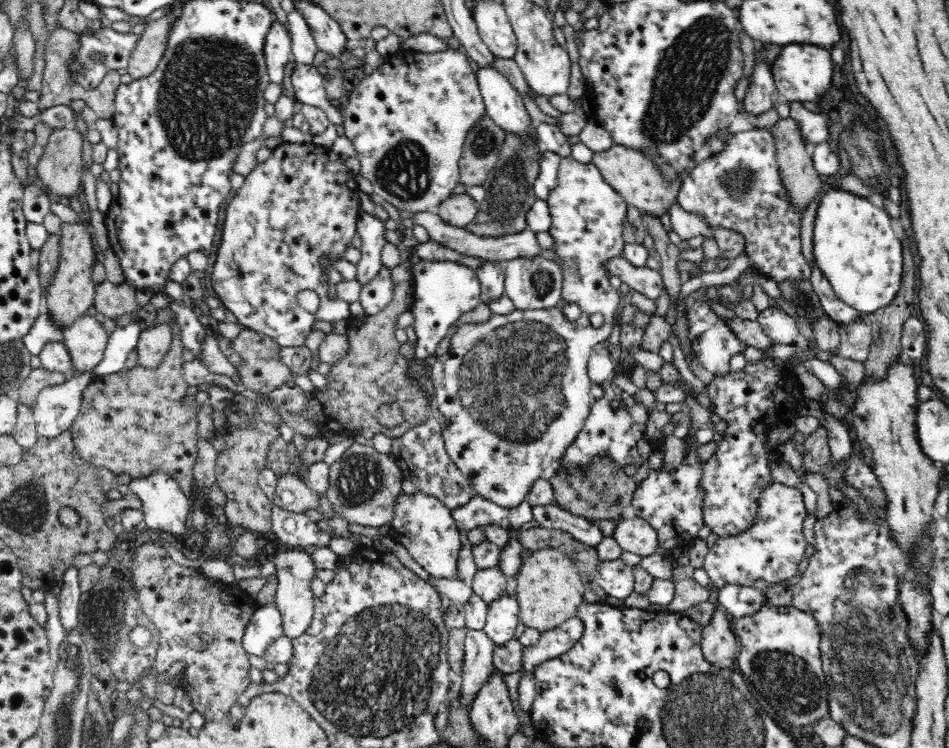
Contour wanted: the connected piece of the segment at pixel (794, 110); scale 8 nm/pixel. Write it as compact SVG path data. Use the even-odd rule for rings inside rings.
M798 101L791 102L789 118L796 122L800 137L804 139L806 150L809 152L812 152L818 142L826 142L826 138L828 138L826 134L832 128L828 124L826 116L807 110Z

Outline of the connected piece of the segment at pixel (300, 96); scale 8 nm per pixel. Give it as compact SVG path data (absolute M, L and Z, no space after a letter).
M297 64L291 83L293 91L290 93L297 107L310 105L324 110L330 122L342 125L342 109L338 104L333 104L326 98L326 84L316 71L315 66Z

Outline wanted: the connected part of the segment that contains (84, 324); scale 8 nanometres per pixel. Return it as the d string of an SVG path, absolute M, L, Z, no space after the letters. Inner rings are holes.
M88 315L65 328L62 343L70 353L72 371L90 371L98 366L108 346L109 336L103 326Z

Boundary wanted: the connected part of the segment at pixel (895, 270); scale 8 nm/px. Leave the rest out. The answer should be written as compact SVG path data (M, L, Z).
M838 188L822 191L814 220L813 252L816 265L829 281L837 298L864 315L888 307L900 291L903 272L902 240L894 236L890 215L884 206L874 205L868 198Z

